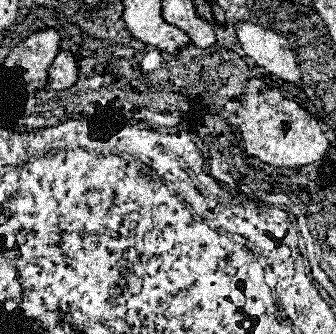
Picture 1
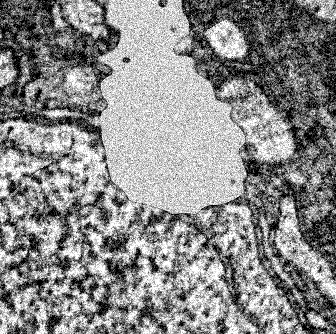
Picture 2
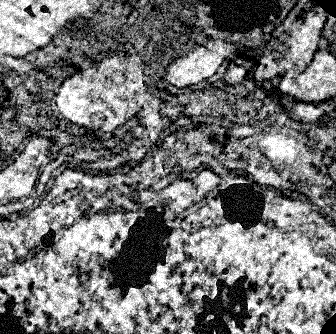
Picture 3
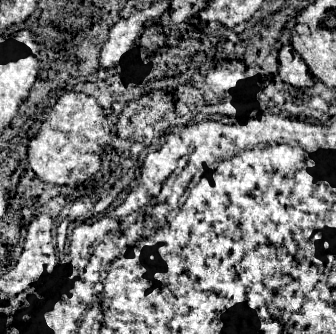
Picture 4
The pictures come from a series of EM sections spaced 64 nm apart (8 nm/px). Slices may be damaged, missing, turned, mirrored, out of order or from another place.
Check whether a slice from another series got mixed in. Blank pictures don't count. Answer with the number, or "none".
none

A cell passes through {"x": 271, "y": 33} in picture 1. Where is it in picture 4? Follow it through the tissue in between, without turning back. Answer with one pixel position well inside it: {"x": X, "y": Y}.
{"x": 121, "y": 36}

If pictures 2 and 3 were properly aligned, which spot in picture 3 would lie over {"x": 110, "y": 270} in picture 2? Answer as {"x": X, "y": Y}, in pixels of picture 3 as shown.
{"x": 159, "y": 293}

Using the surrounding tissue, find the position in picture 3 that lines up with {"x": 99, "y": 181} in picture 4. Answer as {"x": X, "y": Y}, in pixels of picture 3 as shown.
{"x": 109, "y": 138}

